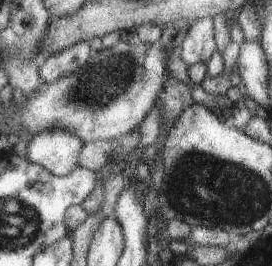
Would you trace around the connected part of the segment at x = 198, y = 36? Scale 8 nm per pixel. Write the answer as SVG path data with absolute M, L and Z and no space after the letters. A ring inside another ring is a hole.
M196 18L196 22L190 22L186 36L178 48L178 58L190 68L198 60L206 60L212 56L212 52L218 50L214 44L214 18Z

